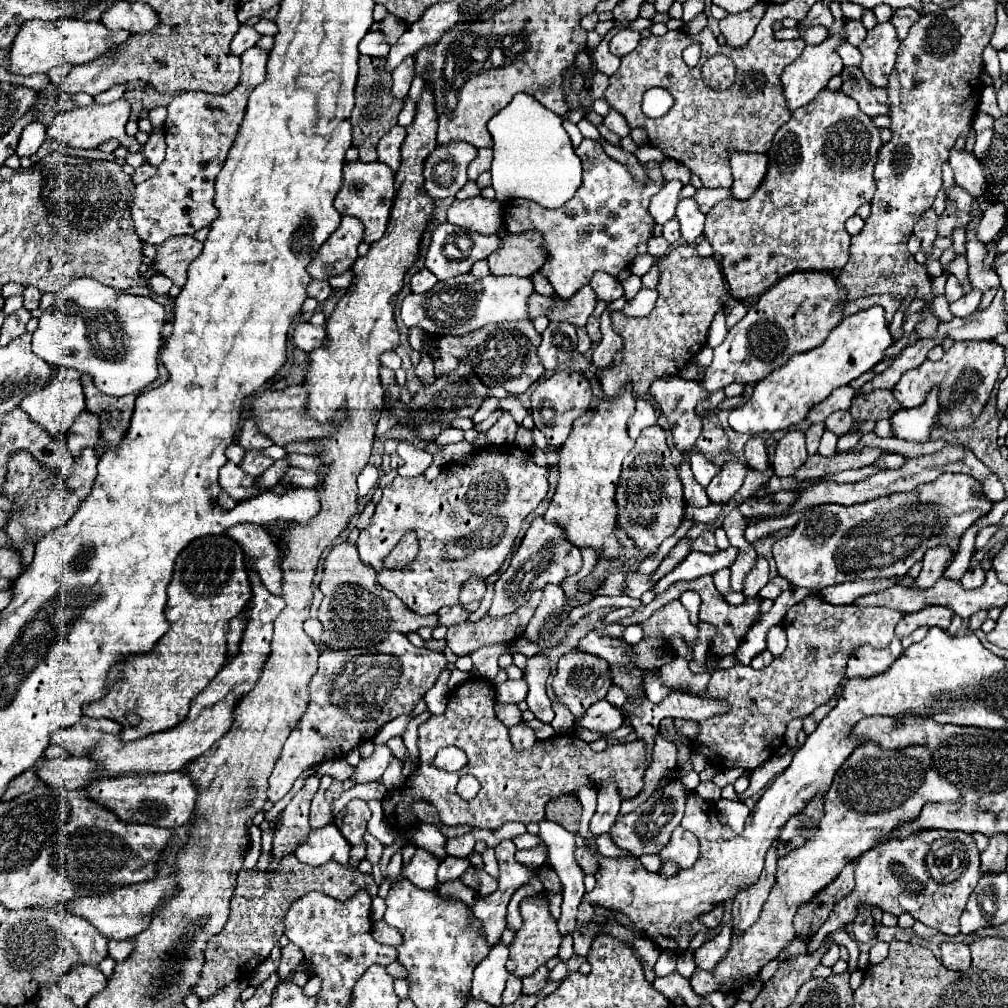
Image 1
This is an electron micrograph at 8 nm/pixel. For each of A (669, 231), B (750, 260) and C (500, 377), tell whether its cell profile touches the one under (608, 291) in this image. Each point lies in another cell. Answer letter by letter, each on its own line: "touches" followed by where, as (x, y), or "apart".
A: apart
B: apart
C: apart

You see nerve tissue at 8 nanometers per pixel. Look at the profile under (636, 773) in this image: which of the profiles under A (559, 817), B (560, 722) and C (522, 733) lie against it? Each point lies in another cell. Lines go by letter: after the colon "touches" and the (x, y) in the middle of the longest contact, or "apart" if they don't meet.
A: touches (554, 797)
B: touches (564, 733)
C: touches (513, 746)

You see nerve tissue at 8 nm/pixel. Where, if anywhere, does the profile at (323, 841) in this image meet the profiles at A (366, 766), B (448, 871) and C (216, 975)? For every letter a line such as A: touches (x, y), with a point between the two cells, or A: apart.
A: apart
B: apart
C: touches (319, 865)

